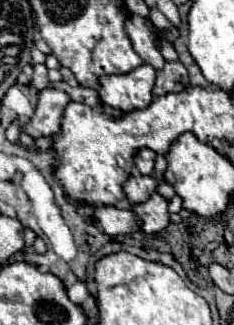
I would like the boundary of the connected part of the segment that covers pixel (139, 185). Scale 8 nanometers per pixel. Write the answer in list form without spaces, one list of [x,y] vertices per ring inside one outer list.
[[[130,175],[128,181],[124,183],[124,195],[130,205],[138,205],[150,199],[156,187],[158,187],[158,181],[152,175],[138,175],[138,177]]]

